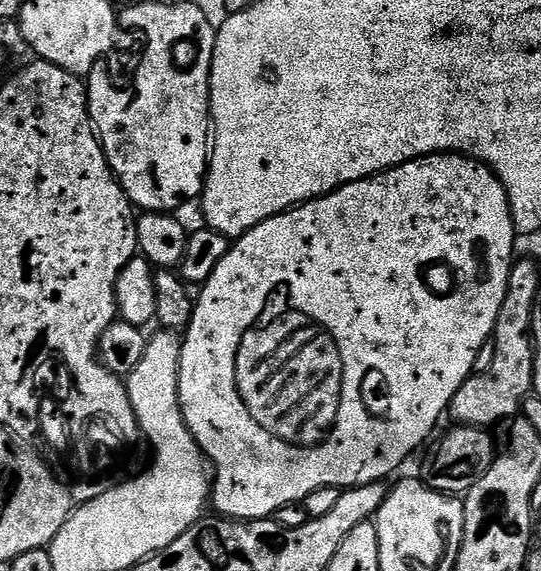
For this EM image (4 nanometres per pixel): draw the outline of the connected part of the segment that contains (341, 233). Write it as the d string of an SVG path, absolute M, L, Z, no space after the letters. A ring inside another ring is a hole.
M442 153L439 155L424 155L418 159L407 161L403 165L393 167L390 171L380 171L378 175L372 175L366 179L360 179L354 183L343 185L339 189L335 189L326 195L320 195L317 199L310 199L307 203L302 203L300 207L292 207L290 211L279 213L270 219L264 219L259 225L255 225L255 229L251 229L246 235L241 236L230 246L227 257L223 257L223 261L219 261L219 265L215 265L215 273L211 273L211 277L200 288L201 296L196 296L193 305L193 316L188 327L183 332L183 342L181 344L181 360L179 361L179 401L181 402L181 412L185 418L185 424L189 432L195 437L195 441L201 447L201 453L211 464L211 507L213 507L218 516L226 519L236 519L238 521L248 521L251 519L268 519L276 516L279 509L283 509L289 503L301 503L310 495L315 493L315 489L320 487L340 487L348 489L350 487L362 487L364 483L379 483L388 480L388 475L393 475L405 462L409 459L409 454L432 433L437 427L437 422L449 410L449 403L455 397L455 393L465 383L470 375L474 374L473 366L475 365L475 357L479 353L479 349L483 349L483 345L490 342L493 338L493 330L495 329L495 321L497 320L497 311L503 305L503 297L507 293L507 281L509 280L509 270L512 269L515 262L515 254L513 255L513 238L515 232L513 230L513 214L509 208L507 201L507 193L505 187L501 184L501 179L492 171L486 163L480 163L478 159L470 159L467 155L459 155L456 153ZM372 371L378 371L381 379L385 382L385 387L389 390L389 399L393 402L393 415L372 415L369 410L370 404L359 403L359 401L367 401L367 395L364 389L365 378ZM341 391L345 393L343 397L343 405L341 409L349 413L349 417L337 417L331 415L331 409L327 409L325 419L327 421L335 421L337 429L333 435L323 433L323 427L317 425L317 421L311 417L311 411L317 411L319 415L319 407L323 405L333 405L333 403L341 403Z

